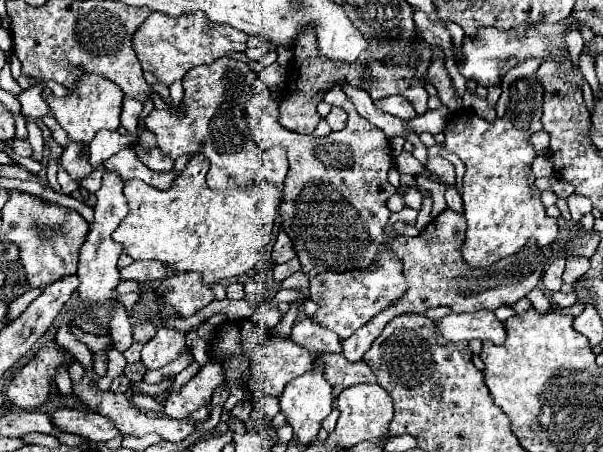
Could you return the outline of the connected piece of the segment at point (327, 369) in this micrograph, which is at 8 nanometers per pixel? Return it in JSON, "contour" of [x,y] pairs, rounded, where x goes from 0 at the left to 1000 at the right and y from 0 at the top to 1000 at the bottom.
{"contour":[[[529,779],[526,796],[536,801],[536,827],[552,850],[552,881],[562,876],[566,863],[585,850],[599,845],[622,845],[622,827],[605,801],[575,801],[569,783],[546,783],[546,779]]]}

